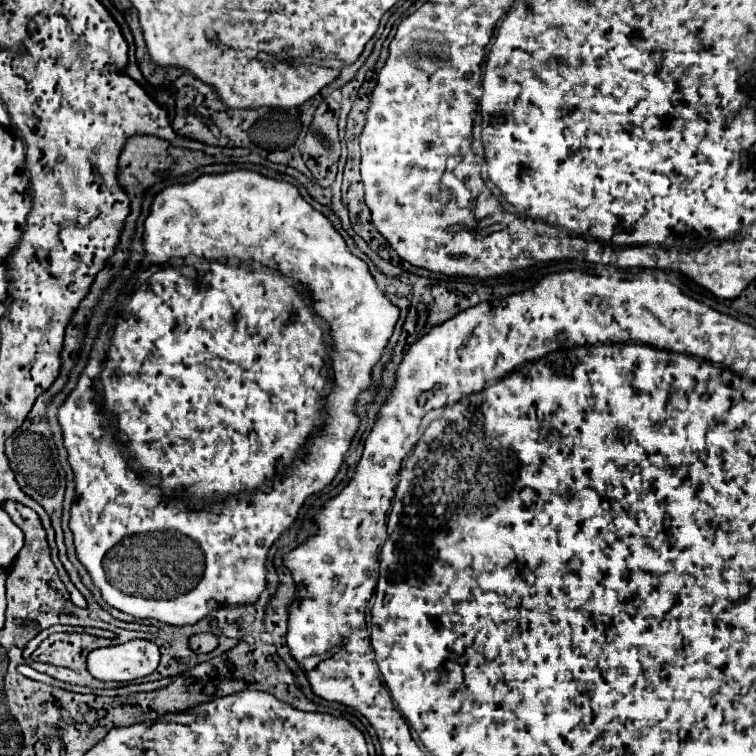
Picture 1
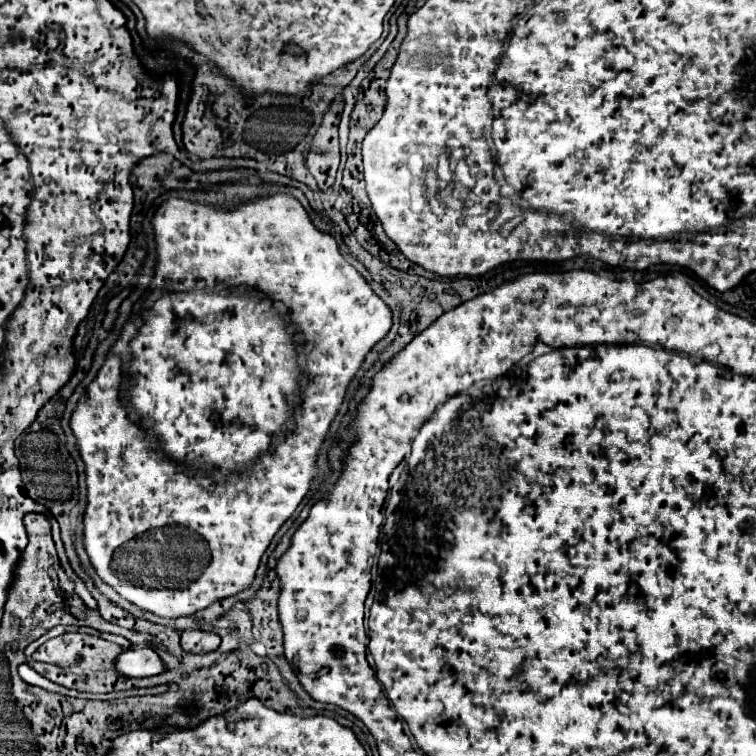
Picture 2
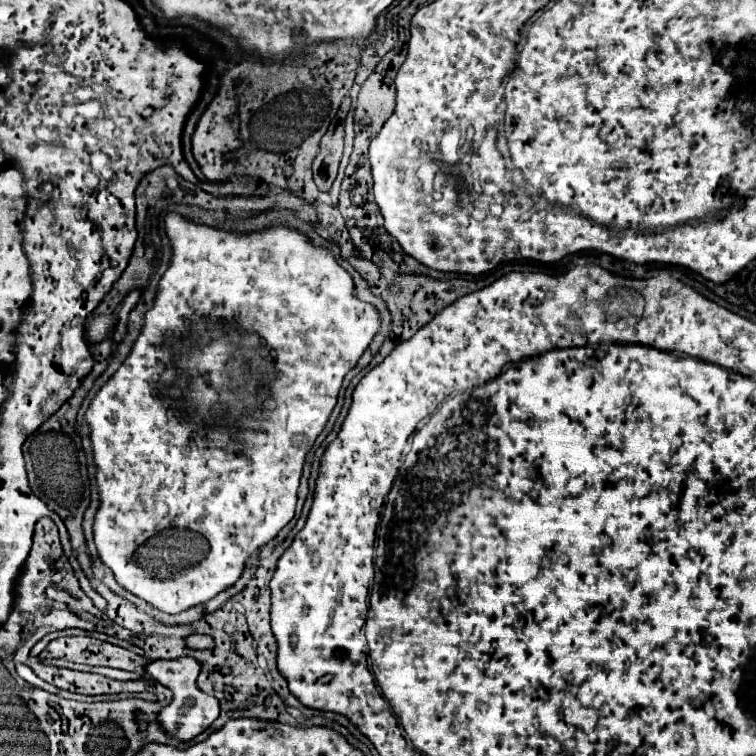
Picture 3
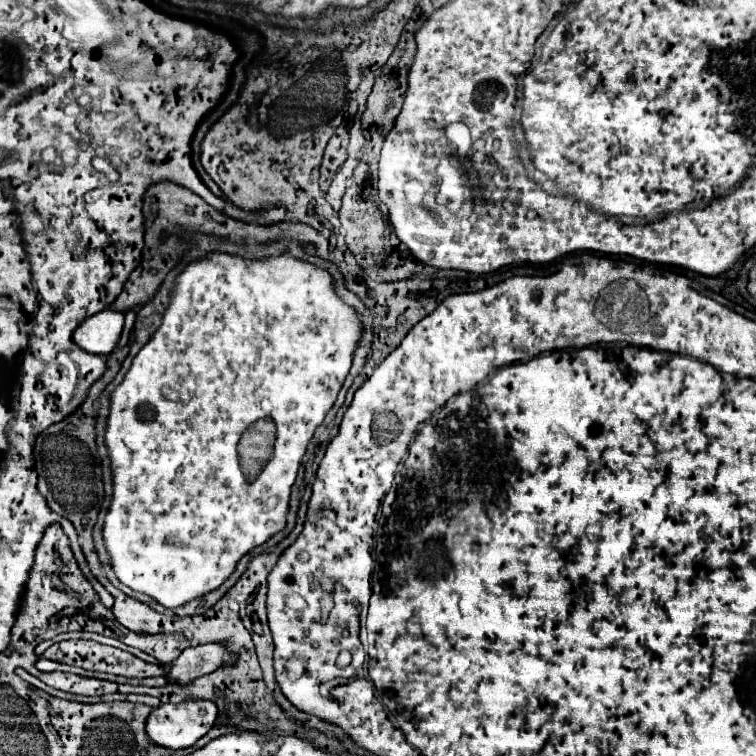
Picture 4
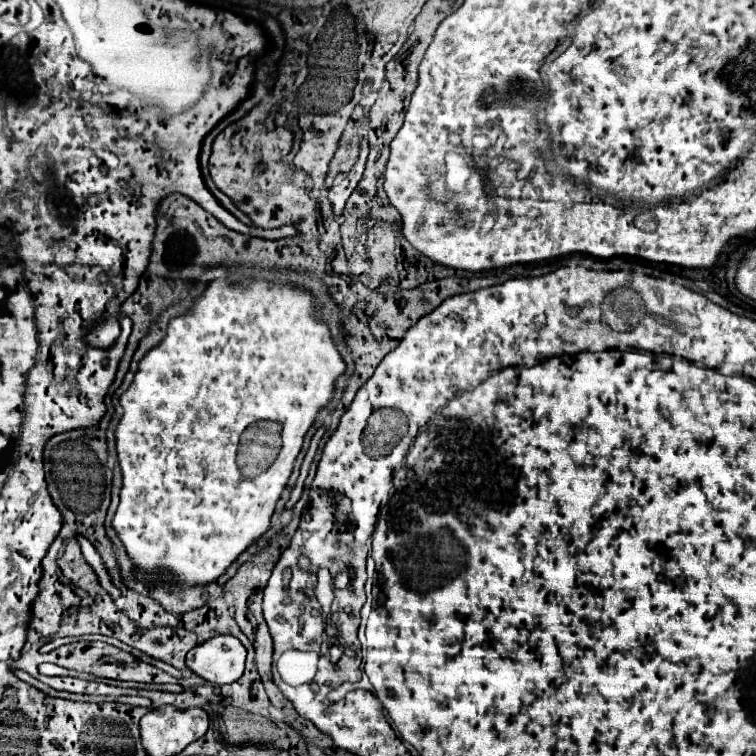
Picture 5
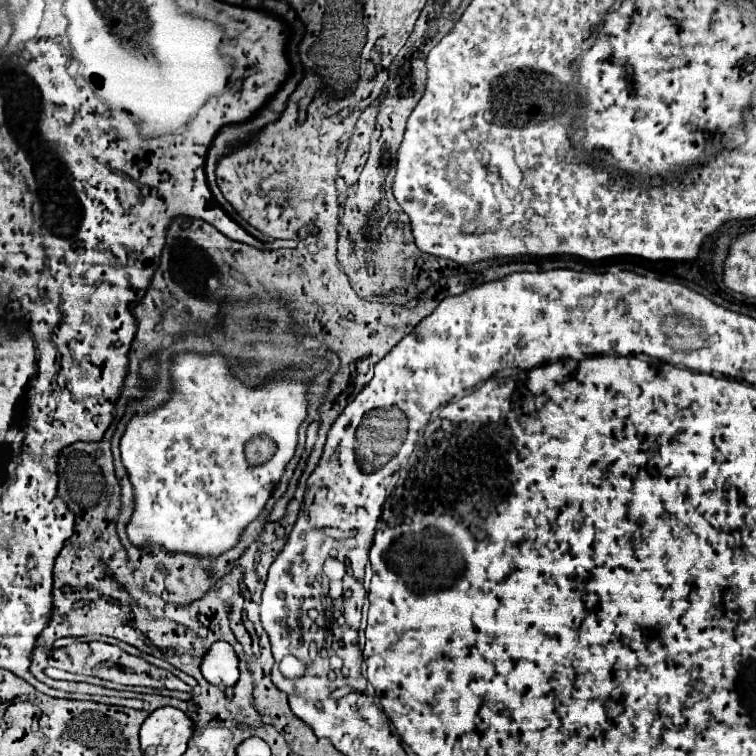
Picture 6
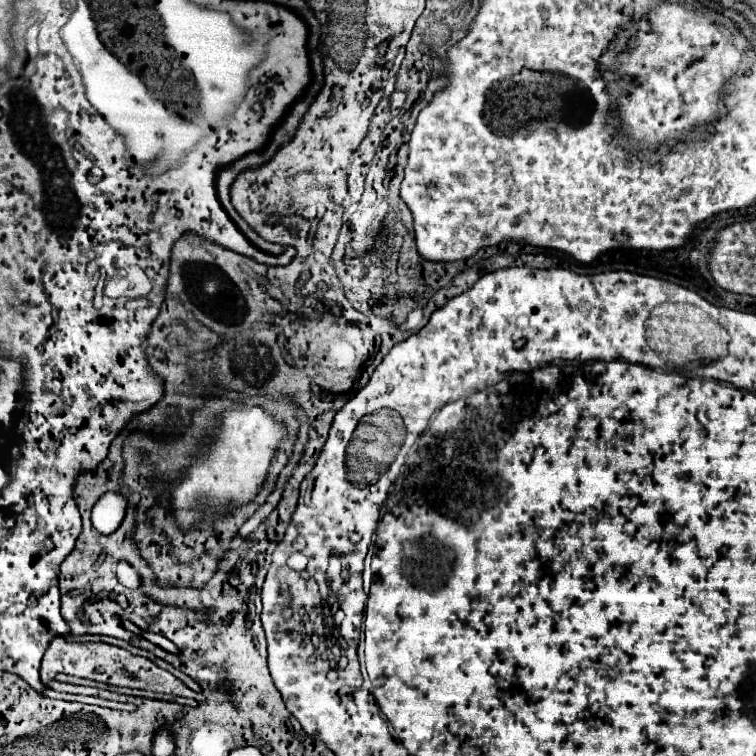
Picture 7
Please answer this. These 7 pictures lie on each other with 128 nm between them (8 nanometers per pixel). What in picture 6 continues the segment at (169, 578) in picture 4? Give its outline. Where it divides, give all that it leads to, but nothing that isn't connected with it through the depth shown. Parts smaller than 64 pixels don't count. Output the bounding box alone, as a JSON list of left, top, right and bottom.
[120,354,326,558]

